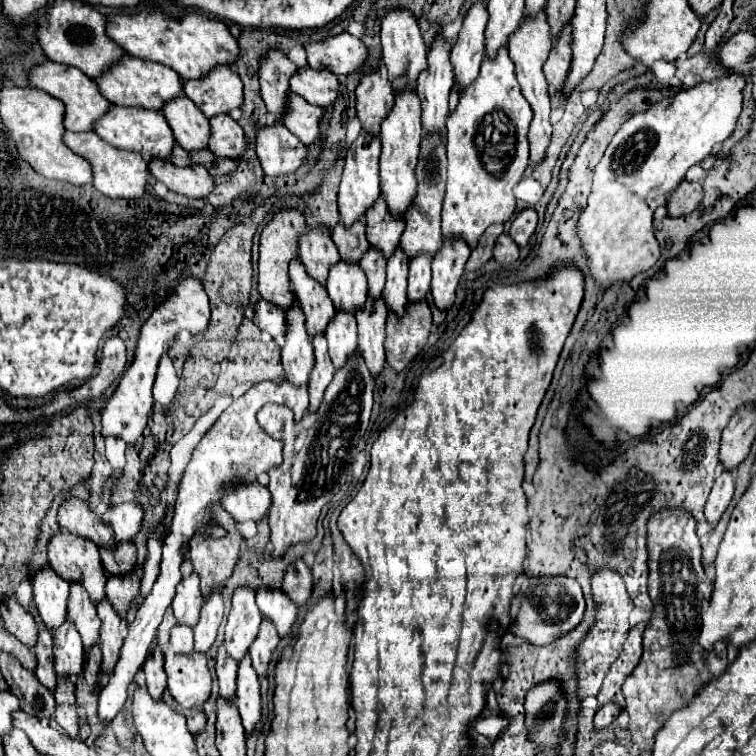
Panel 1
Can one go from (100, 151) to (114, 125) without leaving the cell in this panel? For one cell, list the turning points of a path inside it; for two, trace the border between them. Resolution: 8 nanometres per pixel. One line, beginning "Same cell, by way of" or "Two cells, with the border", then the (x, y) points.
Two cells, with the border (93, 130), (104, 142), (108, 142), (108, 144), (117, 146), (122, 150), (137, 152), (148, 161)

